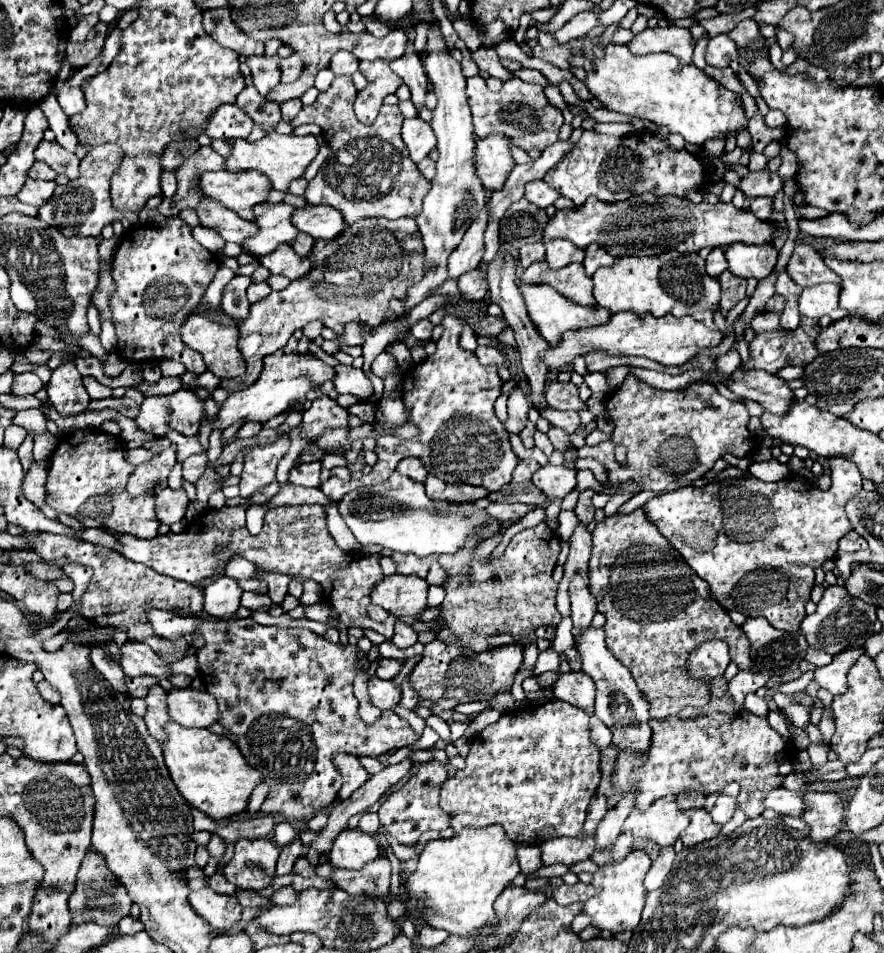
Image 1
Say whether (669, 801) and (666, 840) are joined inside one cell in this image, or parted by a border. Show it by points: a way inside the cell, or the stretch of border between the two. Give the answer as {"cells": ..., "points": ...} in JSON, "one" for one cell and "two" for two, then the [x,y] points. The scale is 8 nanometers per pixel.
{"cells":"one","points":[[665,821]]}

